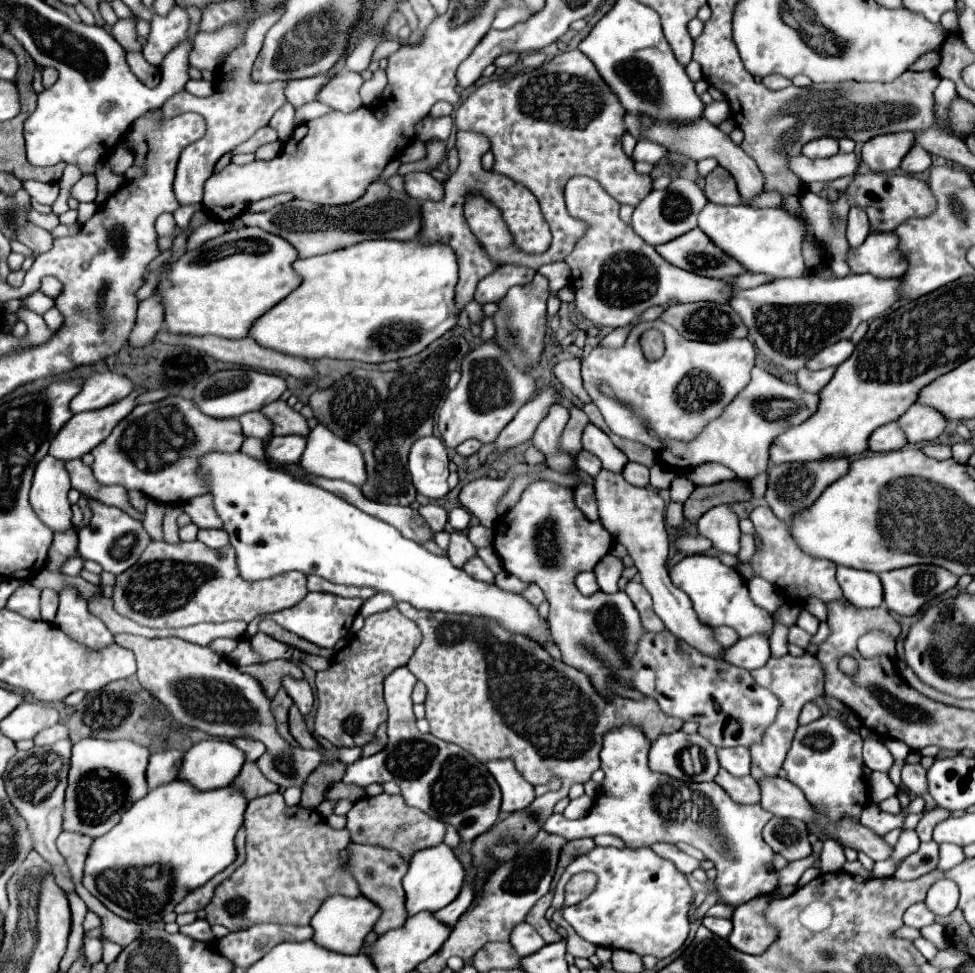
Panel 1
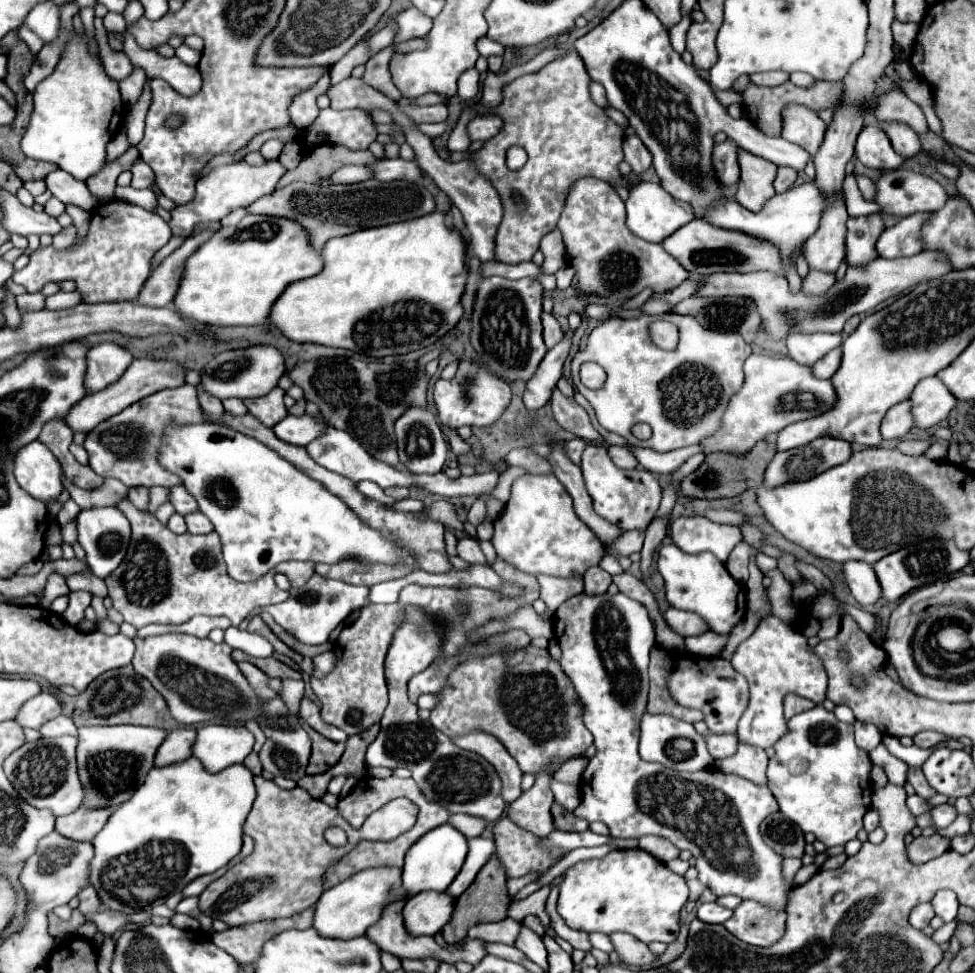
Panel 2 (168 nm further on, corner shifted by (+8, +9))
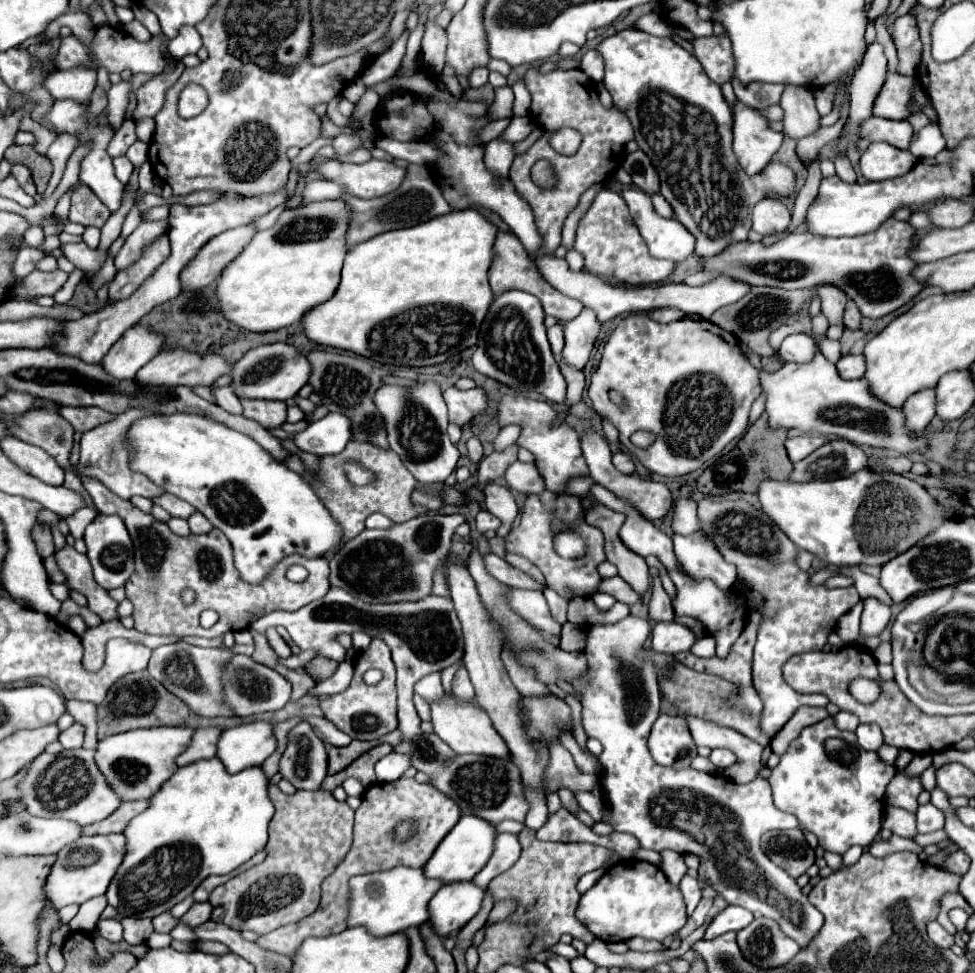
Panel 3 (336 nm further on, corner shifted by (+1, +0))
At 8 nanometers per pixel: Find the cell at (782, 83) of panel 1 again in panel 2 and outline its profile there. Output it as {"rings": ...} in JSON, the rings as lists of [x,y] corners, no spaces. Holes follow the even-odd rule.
{"rings":[[[769,71],[769,73],[753,73],[749,79],[751,79],[751,83],[755,83],[759,87],[777,87],[777,85],[789,81],[789,75],[783,71]]]}

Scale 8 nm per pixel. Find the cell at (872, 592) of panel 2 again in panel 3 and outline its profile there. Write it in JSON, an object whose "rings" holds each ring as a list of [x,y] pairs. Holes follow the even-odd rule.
{"rings":[[[864,598],[864,612],[860,622],[860,638],[858,642],[864,642],[864,636],[878,636],[884,626],[890,622],[890,606],[876,598]]]}

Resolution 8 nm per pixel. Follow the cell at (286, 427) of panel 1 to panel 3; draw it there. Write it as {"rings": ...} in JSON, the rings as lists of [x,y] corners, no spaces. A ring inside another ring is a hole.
{"rings":[[[242,400],[244,416],[256,420],[266,430],[280,428],[286,422],[286,402],[274,400]]]}

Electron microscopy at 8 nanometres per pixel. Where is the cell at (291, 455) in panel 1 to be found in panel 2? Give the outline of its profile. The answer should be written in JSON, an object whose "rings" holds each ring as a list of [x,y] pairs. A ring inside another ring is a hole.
{"rings":[[[287,415],[281,423],[277,423],[273,427],[275,435],[281,439],[281,441],[287,441],[287,443],[293,443],[293,445],[309,445],[313,439],[317,439],[319,435],[323,435],[323,431],[329,427],[329,423],[317,415],[301,415],[301,417],[293,417],[293,415]]]}

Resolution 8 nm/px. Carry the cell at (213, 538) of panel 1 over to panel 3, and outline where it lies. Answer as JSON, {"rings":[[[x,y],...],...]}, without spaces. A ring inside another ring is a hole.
{"rings":[[[194,512],[190,518],[188,518],[188,524],[190,524],[190,530],[192,534],[204,534],[204,532],[210,532],[212,530],[212,524],[206,520],[206,516],[202,516],[200,512]]]}

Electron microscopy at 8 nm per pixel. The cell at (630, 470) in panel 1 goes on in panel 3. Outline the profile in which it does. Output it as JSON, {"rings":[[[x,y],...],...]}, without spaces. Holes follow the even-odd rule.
{"rings":[[[616,452],[616,454],[612,456],[612,462],[614,462],[614,466],[616,466],[622,474],[632,474],[632,472],[634,472],[634,462],[632,462],[632,458],[630,458],[626,452]]]}

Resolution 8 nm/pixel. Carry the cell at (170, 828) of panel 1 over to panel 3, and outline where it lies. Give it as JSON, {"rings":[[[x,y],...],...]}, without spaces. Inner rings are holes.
{"rings":[[[210,758],[178,768],[150,798],[150,808],[130,820],[124,828],[126,858],[118,866],[118,872],[106,890],[108,904],[122,916],[154,918],[190,896],[208,876],[230,874],[240,864],[248,862],[256,852],[264,850],[268,840],[268,822],[274,816],[274,806],[268,798],[266,786],[268,778],[258,766],[246,768],[238,774],[228,774],[218,758]]]}

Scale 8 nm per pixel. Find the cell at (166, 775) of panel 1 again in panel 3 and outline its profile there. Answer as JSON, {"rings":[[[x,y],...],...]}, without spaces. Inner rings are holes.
{"rings":[[[200,728],[194,732],[190,746],[178,756],[176,766],[186,766],[198,760],[208,760],[216,756],[216,742],[218,742],[220,730],[218,728]]]}

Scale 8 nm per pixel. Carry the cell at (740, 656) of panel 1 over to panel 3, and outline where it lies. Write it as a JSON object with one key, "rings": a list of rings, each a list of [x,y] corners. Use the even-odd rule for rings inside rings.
{"rings":[[[704,636],[704,638],[700,638],[700,640],[690,648],[690,652],[692,652],[694,656],[700,656],[700,658],[712,658],[712,656],[714,656],[714,646],[716,646],[714,638],[712,638],[712,636]]]}

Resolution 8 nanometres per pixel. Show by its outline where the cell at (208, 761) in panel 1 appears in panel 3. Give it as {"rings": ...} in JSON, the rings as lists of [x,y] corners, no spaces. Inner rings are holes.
{"rings":[[[250,722],[228,728],[220,734],[218,752],[226,772],[240,772],[244,768],[260,766],[276,750],[270,722]]]}

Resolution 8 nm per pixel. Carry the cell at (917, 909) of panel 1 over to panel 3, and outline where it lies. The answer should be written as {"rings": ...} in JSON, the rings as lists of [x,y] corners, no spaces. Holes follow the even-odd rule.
{"rings":[[[936,920],[926,924],[926,932],[928,932],[928,938],[940,948],[950,948],[954,944],[954,936],[950,936]]]}

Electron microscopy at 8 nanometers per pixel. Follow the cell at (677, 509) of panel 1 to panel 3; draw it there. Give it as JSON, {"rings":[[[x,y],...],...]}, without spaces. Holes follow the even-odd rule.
{"rings":[[[660,576],[652,578],[652,598],[650,598],[650,618],[656,622],[664,622],[664,620],[672,620],[674,618],[674,610],[672,610],[672,602],[668,598],[668,594],[662,588]]]}

